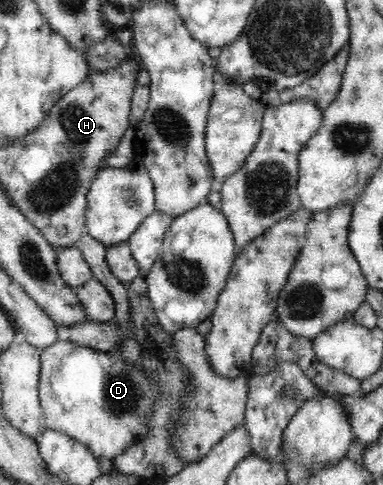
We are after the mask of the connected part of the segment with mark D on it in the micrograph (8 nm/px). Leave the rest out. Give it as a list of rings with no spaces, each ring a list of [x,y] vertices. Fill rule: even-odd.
[[[58,341],[46,347],[42,350],[41,359],[39,397],[47,429],[65,433],[85,446],[97,459],[112,459],[121,454],[134,440],[147,434],[147,421],[154,411],[158,388],[153,381],[145,377],[142,366],[128,364],[126,360],[122,360],[120,353],[110,356],[108,352],[71,341]]]

